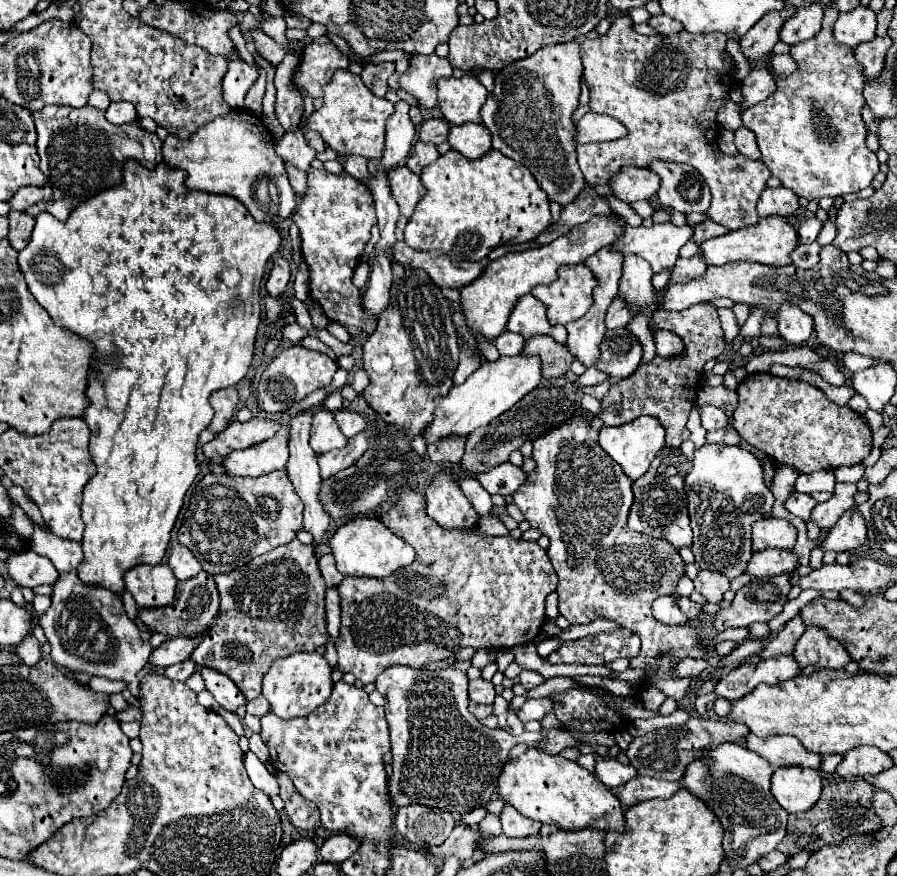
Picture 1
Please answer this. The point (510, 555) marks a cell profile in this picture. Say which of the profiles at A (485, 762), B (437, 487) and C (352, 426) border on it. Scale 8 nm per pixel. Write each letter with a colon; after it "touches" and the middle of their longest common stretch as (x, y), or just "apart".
A: touches (396, 665)
B: touches (439, 524)
C: apart

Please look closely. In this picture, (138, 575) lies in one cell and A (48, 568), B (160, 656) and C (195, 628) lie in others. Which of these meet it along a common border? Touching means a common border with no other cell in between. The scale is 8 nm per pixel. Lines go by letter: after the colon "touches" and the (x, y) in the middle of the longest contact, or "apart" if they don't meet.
A: apart
B: apart
C: touches (163, 606)

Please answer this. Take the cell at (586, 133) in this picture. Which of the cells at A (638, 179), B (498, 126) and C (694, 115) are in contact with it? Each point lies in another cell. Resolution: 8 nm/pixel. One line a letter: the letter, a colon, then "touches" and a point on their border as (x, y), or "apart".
A: apart
B: touches (574, 136)
C: touches (606, 140)

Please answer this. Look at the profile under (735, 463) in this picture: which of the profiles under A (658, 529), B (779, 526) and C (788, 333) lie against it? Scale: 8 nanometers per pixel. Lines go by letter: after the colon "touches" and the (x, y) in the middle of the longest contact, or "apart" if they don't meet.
A: touches (687, 511)
B: touches (751, 532)
C: apart

